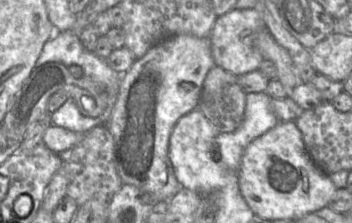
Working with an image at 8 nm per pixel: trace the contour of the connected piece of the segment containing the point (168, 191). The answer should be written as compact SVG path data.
M183 34L153 46L122 74L118 98L103 126L113 137L116 169L123 184L136 186L159 201L169 201L184 188L178 182L169 158L170 135L178 120L198 107L204 80L214 66L210 37L199 38Z

